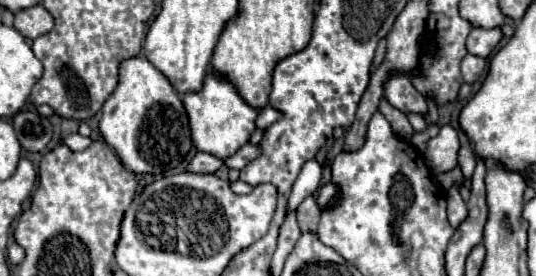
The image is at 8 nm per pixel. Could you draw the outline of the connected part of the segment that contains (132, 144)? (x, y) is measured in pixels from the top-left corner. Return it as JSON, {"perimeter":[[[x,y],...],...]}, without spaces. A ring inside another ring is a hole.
{"perimeter":[[[133,56],[121,62],[117,88],[101,108],[99,130],[121,162],[137,174],[163,174],[173,170],[193,146],[187,114],[179,94],[143,56]]]}

